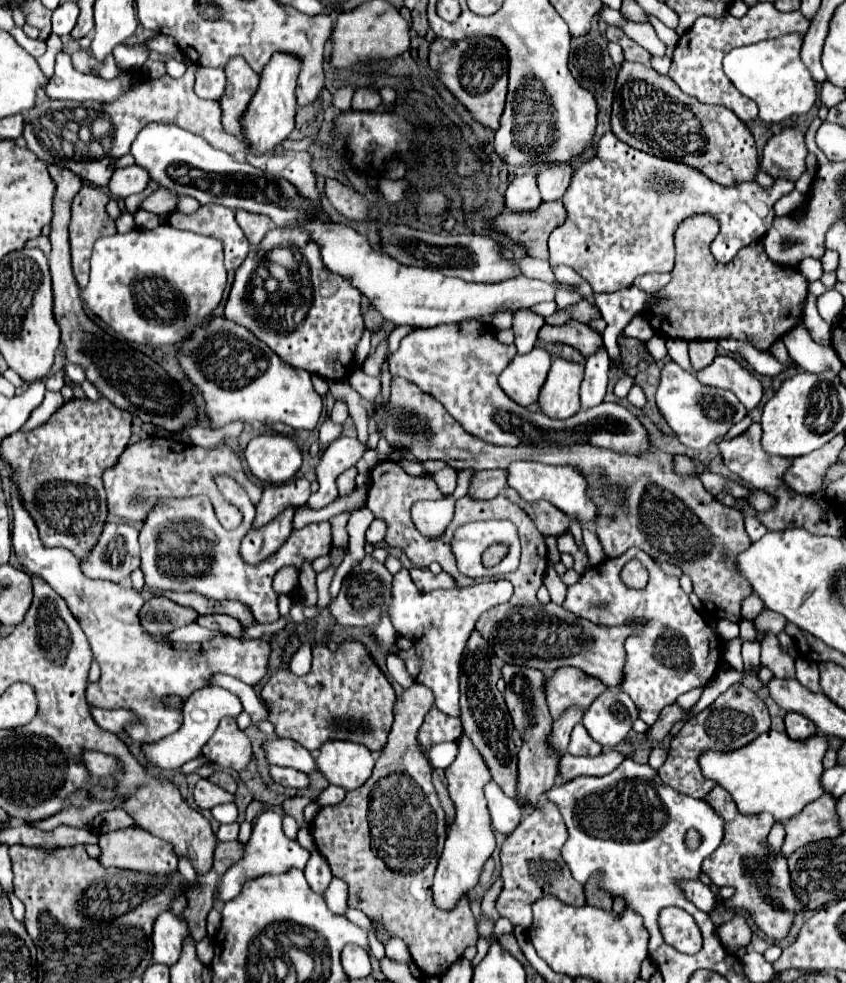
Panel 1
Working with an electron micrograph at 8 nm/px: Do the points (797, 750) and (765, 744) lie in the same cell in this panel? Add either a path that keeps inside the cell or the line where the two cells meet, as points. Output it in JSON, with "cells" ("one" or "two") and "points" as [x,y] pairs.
{"cells":"one","points":[[781,754]]}

